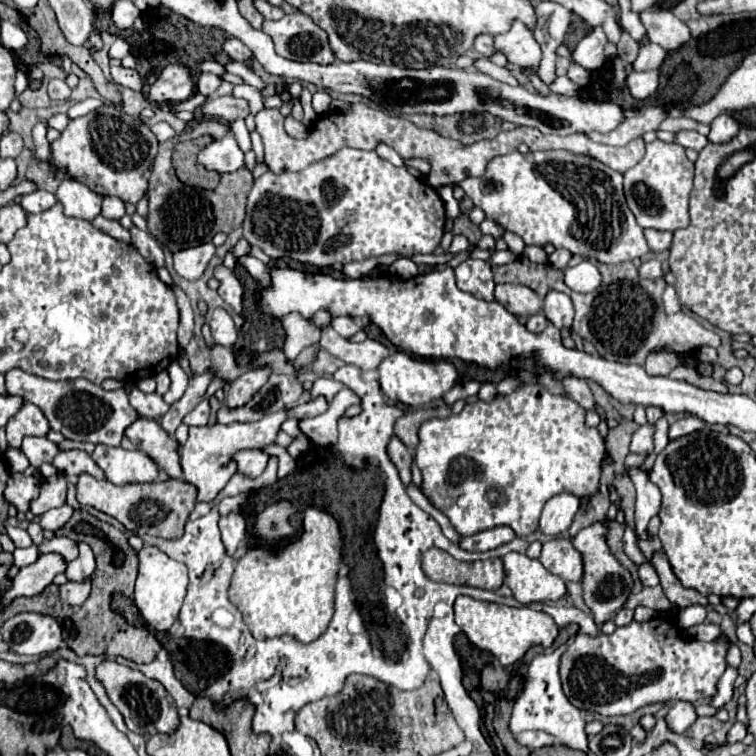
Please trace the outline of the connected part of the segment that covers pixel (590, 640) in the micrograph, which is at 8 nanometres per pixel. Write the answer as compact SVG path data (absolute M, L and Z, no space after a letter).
M655 615L653 619L649 619L649 621L645 621L645 623L633 621L631 625L617 627L611 635L605 635L605 633L599 633L599 635L595 635L595 637L591 637L591 635L577 635L577 637L573 639L573 643L567 647L567 651L563 653L563 657L561 657L561 669L559 669L559 671L561 671L563 691L565 691L565 695L569 697L569 701L571 701L575 707L579 707L579 709L583 709L583 711L597 713L597 715L627 715L627 713L633 713L633 711L637 711L637 709L641 709L641 707L645 707L645 705L651 705L651 703L669 703L669 701L689 701L689 703L693 703L693 701L699 701L699 699L703 699L703 697L713 697L713 695L717 693L717 681L721 679L721 675L723 675L725 669L727 669L725 657L727 657L727 643L725 643L725 641L719 641L719 639L709 641L709 643L705 643L705 641L685 641L683 629L679 627L679 623L677 623L675 617L661 617L661 615Z

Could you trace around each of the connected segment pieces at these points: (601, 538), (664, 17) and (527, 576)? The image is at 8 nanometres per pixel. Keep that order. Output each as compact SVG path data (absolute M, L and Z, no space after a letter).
M595 523L591 527L581 529L573 539L573 547L583 557L583 597L587 607L593 611L597 625L603 625L607 619L611 619L625 605L633 589L631 573L617 561L617 557L609 551L605 543L605 531L607 531L605 523Z
M645 11L639 13L641 23L647 29L647 37L653 43L659 43L665 51L673 51L679 49L683 43L687 43L691 39L689 27L677 19L671 11Z
M507 553L503 557L505 565L505 585L513 591L513 597L519 603L533 603L533 601L557 601L565 595L565 581L551 571L547 571L539 559L529 559L523 553Z

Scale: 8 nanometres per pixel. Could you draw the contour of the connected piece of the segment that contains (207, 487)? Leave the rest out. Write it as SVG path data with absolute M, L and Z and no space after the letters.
M321 395L313 401L301 403L291 409L279 409L277 413L265 415L259 421L249 421L249 423L233 423L233 425L203 425L203 427L189 427L189 439L181 447L181 467L185 473L185 481L193 483L199 489L197 501L211 501L215 495L227 485L231 475L237 471L237 463L233 461L233 453L241 449L263 449L267 445L273 445L277 439L277 433L281 431L281 423L287 419L307 419L307 417L317 417L323 411L327 411L329 403Z

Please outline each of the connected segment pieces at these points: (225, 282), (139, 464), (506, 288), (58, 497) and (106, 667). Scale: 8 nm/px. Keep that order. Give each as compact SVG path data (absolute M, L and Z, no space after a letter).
M217 267L215 269L215 279L221 279L221 287L219 287L219 295L221 299L231 305L235 309L235 313L243 313L243 287L239 283L239 279L225 267Z
M97 445L91 453L95 463L105 471L105 477L115 485L149 483L157 477L155 461L143 451L127 451L123 447Z
M497 285L495 301L501 303L509 313L531 317L543 309L543 299L525 285Z
M57 473L49 479L43 479L39 497L31 501L31 513L43 515L45 511L49 511L53 507L61 507L65 503L65 495L67 495L67 481L61 473Z
M109 659L97 667L97 677L105 685L111 701L117 705L117 709L125 717L127 727L133 733L139 733L139 735L173 733L179 727L179 715L177 715L175 701L159 681L149 679L141 671L133 671L131 667L121 665L117 661L109 661Z

